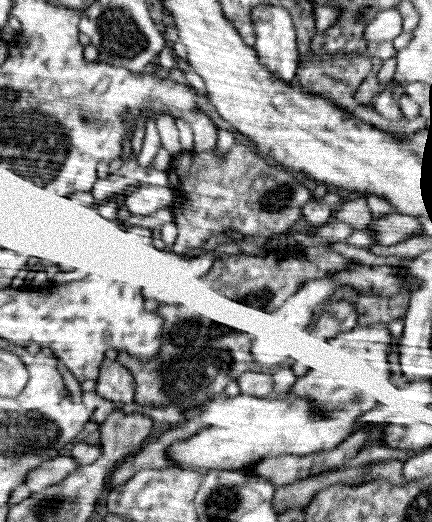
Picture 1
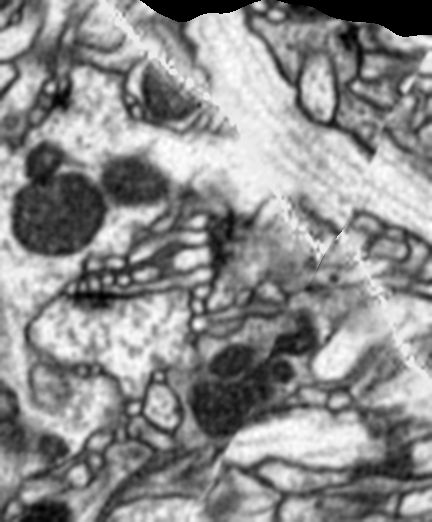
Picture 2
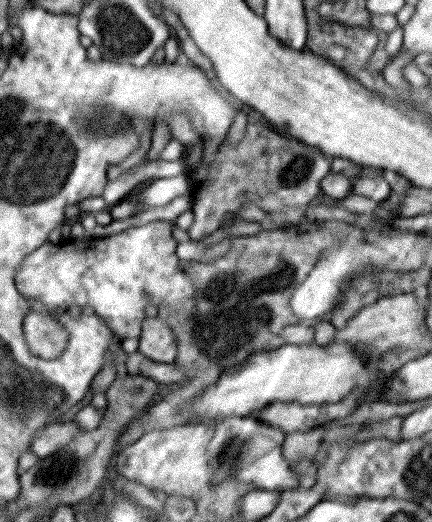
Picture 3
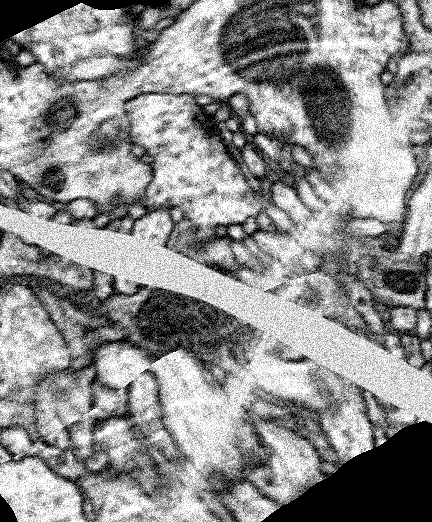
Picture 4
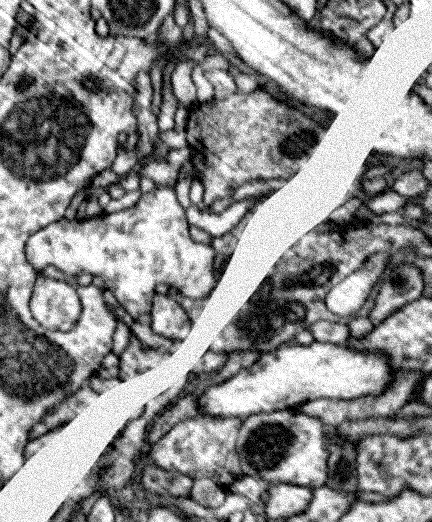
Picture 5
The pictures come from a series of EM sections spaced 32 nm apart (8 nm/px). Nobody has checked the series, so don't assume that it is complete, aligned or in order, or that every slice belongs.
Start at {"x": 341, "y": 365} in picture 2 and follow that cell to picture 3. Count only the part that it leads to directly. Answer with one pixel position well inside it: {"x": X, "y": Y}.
{"x": 397, "y": 252}

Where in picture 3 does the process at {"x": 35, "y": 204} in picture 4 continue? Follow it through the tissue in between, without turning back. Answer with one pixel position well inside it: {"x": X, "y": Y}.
{"x": 89, "y": 418}

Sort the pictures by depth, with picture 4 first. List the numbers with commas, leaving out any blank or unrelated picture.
4, 2, 3, 1, 5

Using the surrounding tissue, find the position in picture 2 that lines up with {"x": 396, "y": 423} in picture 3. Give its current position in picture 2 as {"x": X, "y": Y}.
{"x": 395, "y": 498}

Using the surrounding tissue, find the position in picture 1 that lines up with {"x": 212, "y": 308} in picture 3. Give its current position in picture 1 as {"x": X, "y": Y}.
{"x": 175, "y": 348}

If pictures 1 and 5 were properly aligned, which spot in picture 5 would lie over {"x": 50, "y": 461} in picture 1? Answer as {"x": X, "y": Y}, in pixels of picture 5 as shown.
{"x": 65, "y": 395}

